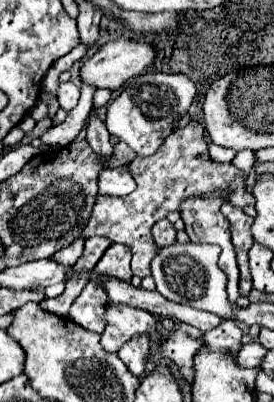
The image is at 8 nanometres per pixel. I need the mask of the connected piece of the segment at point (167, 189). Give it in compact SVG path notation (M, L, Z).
M191 121L185 127L175 129L165 143L151 157L135 157L129 163L129 171L137 183L137 189L125 197L99 195L93 207L91 219L83 229L83 237L103 235L113 243L129 245L133 251L131 269L137 277L149 275L149 265L157 255L157 247L151 237L151 227L165 219L171 211L181 211L181 201L201 195L201 197L225 197L227 203L245 207L253 205L253 195L247 191L247 177L233 163L215 163L207 153L205 127L199 121Z

